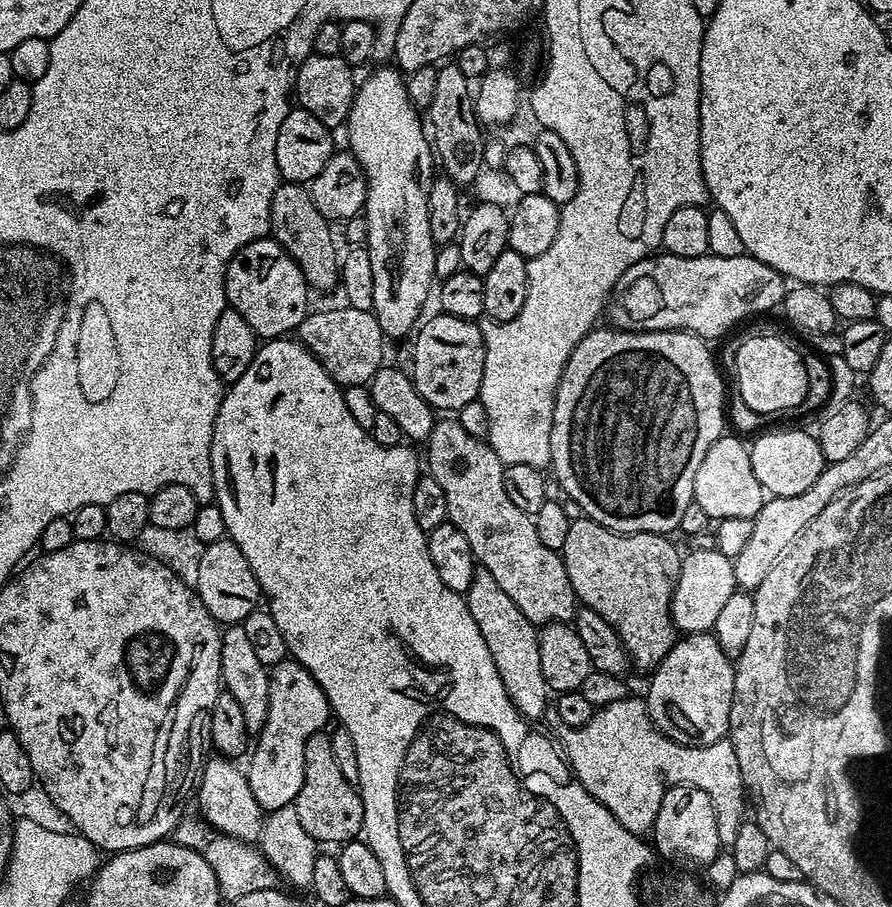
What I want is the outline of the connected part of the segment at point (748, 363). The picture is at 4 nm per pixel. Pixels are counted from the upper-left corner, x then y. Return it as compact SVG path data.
M748 336L736 348L734 388L742 394L750 410L759 412L765 418L771 417L771 412L799 409L808 389L804 356L780 336Z

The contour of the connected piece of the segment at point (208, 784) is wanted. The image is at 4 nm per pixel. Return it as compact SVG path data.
M219 754L211 755L201 769L196 795L198 794L199 815L211 827L238 840L254 842L260 837L264 811L250 791L245 771L236 766L231 759Z

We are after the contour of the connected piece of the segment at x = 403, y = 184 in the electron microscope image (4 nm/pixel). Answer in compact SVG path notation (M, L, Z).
M380 66L372 71L376 72L370 73L365 80L363 77L363 79L359 81L356 89L356 97L352 103L352 109L348 115L348 122L346 125L349 144L347 144L347 147L350 149L352 156L358 158L358 162L364 171L366 186L368 187L362 215L364 221L368 224L366 247L370 254L370 267L374 274L374 306L372 307L372 312L378 318L378 326L382 326L385 337L392 338L392 336L404 336L408 331L411 333L413 329L421 323L422 315L420 316L420 311L423 310L424 303L428 300L428 295L430 295L431 292L433 295L434 292L434 280L432 284L432 275L436 272L436 252L438 252L438 246L434 243L432 235L430 234L430 210L428 209L428 191L434 179L434 171L432 172L432 164L434 168L434 149L430 143L430 136L426 131L426 124L422 119L421 113L410 102L410 94L406 94L406 86L404 85L405 77L392 66Z

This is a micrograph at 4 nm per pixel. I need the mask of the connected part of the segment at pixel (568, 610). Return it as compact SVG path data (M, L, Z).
M440 418L432 427L426 441L428 460L426 456L426 472L442 486L446 493L447 523L458 526L462 534L466 534L466 542L470 542L470 550L474 554L479 567L490 570L490 574L498 581L498 586L506 590L507 596L513 600L514 606L526 614L530 623L543 626L546 624L566 624L575 617L578 601L574 594L574 586L570 586L570 578L566 574L563 555L550 546L545 546L538 538L538 530L533 517L522 514L510 497L506 494L506 486L502 486L502 474L505 465L494 454L487 439L479 440L474 434L460 425L459 419Z

